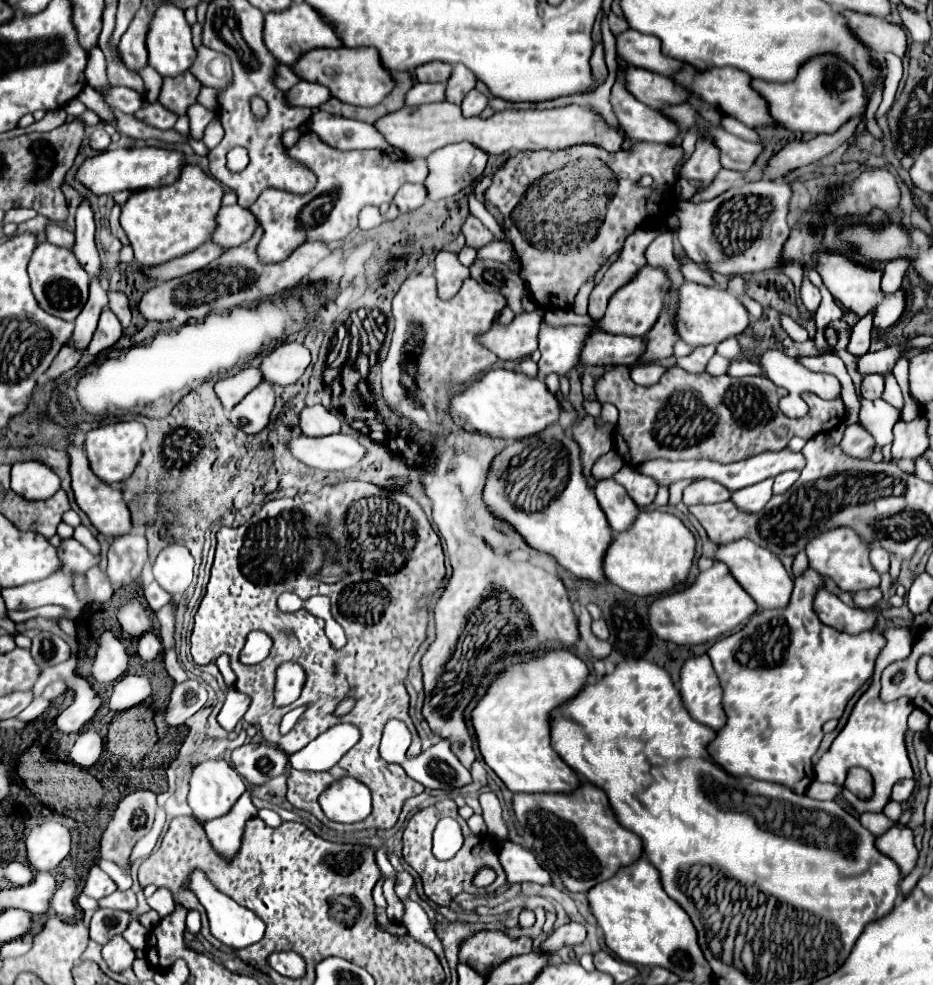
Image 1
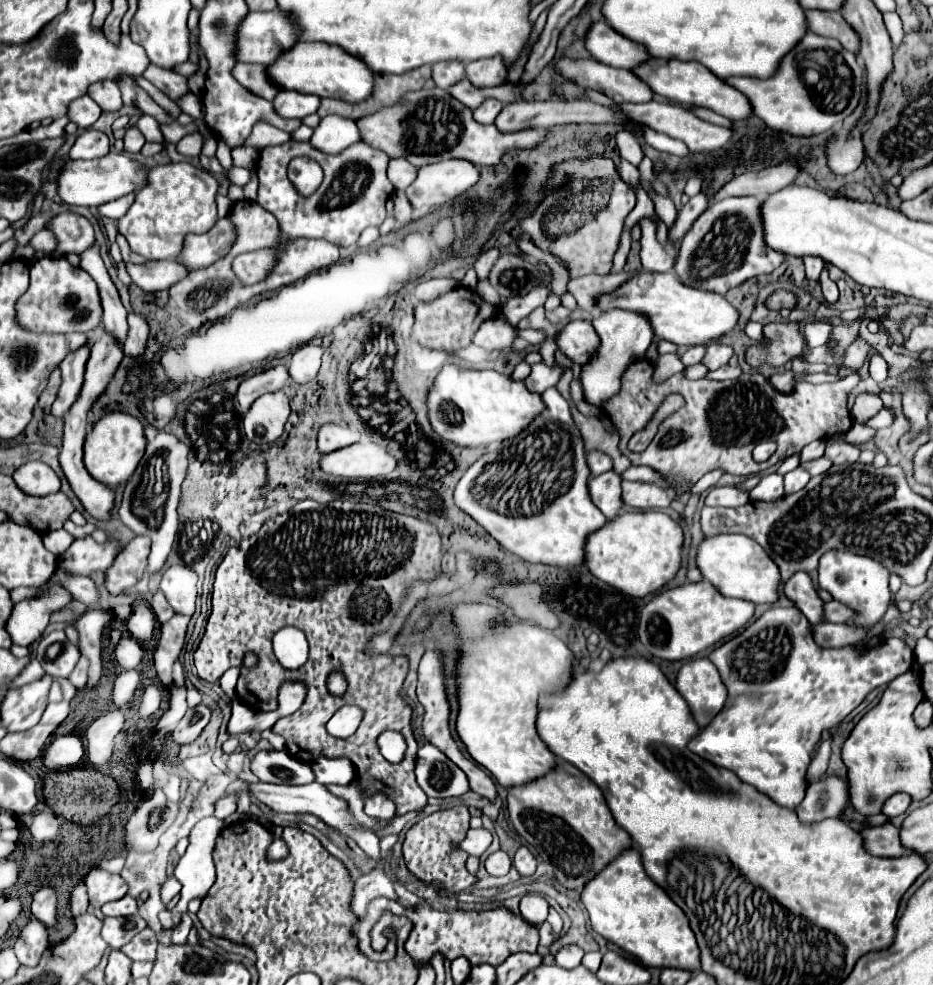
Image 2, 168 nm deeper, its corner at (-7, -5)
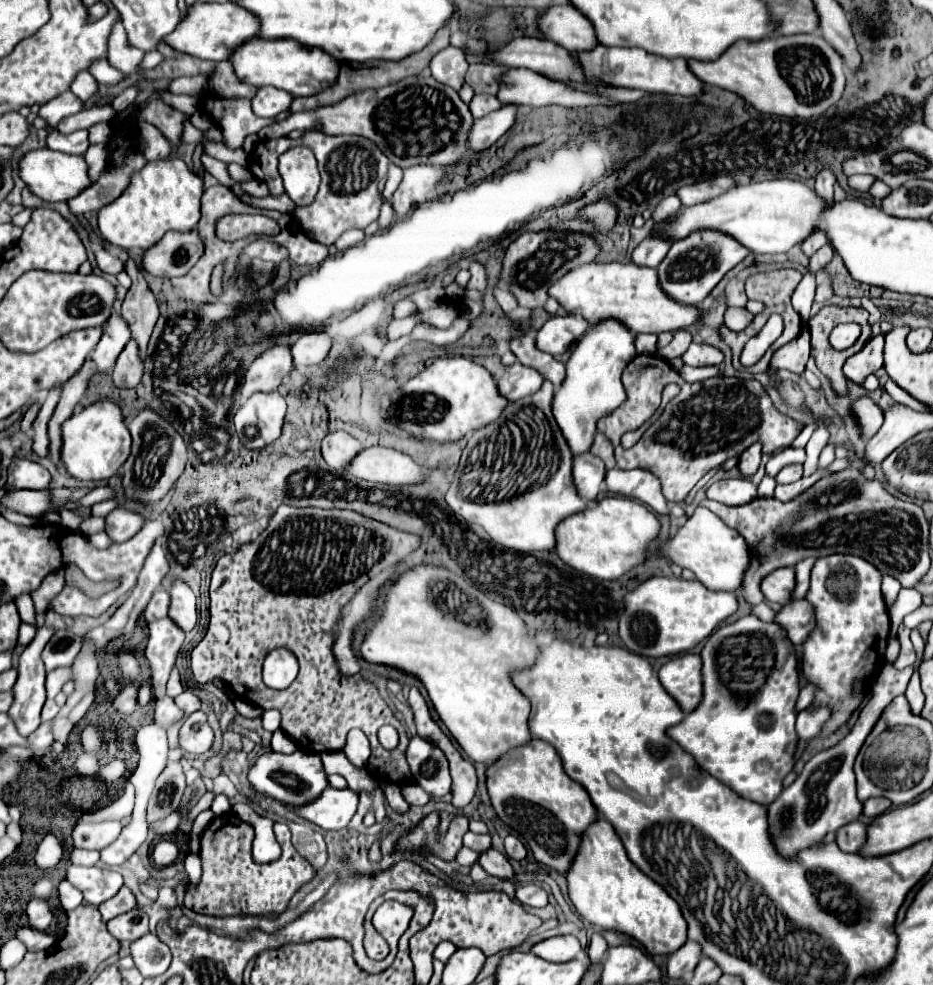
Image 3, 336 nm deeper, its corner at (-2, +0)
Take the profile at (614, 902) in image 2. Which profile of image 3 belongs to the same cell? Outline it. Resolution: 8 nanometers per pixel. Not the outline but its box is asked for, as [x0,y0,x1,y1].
[566,819,686,955]

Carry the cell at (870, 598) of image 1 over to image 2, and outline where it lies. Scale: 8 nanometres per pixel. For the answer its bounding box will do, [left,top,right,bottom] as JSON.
[823,600,851,624]

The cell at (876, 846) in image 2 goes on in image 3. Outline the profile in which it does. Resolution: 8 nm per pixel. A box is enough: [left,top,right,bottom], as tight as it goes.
[836,821,868,853]

